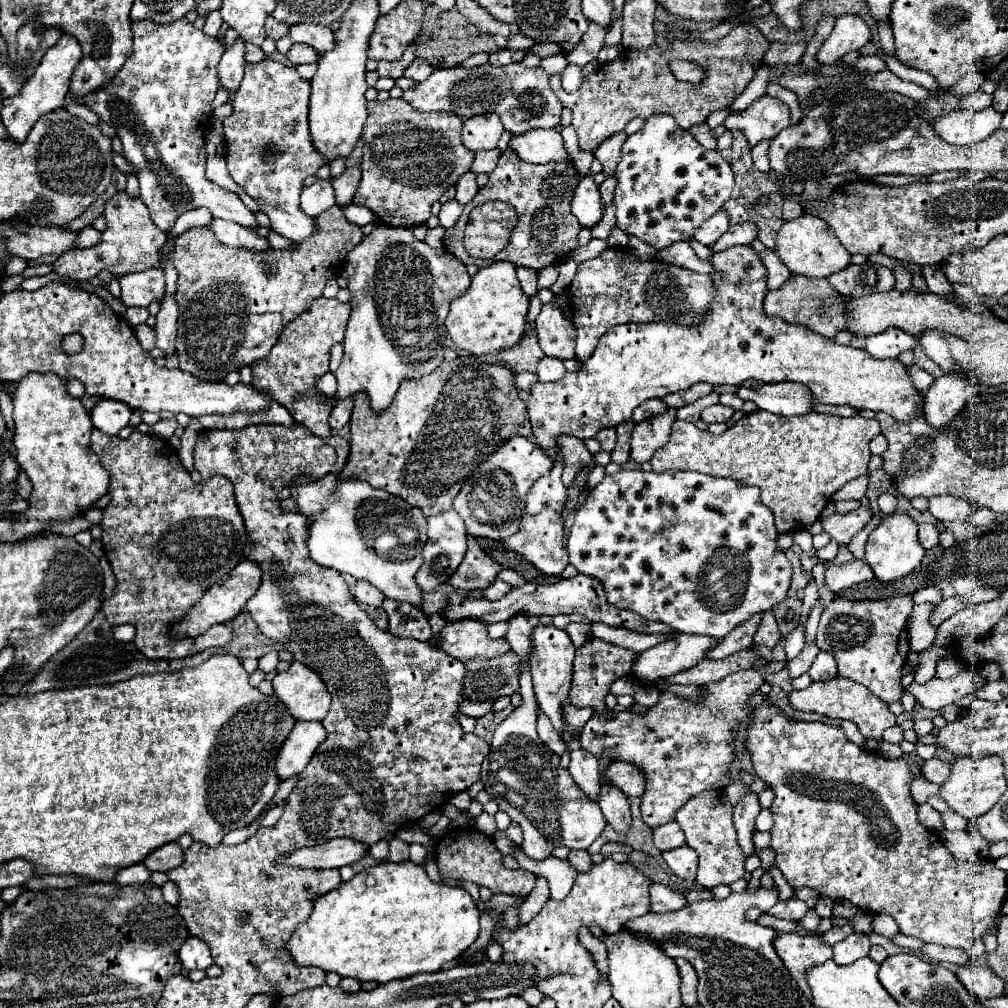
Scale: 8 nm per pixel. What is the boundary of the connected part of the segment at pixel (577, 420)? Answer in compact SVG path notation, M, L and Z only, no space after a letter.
M749 245L731 247L723 253L713 253L711 265L719 271L713 275L717 295L711 305L711 313L697 327L679 327L667 323L651 325L615 325L609 329L589 361L581 365L575 373L565 373L553 383L533 383L529 389L529 399L525 401L531 419L533 435L537 445L545 453L557 449L557 439L561 435L573 435L579 439L593 439L603 427L617 427L621 421L629 421L633 409L647 399L665 397L689 389L691 385L705 381L709 385L741 385L745 379L757 379L765 383L779 381L799 381L807 385L819 403L831 405L851 405L855 409L869 409L873 413L887 413L897 421L909 423L923 413L923 395L915 389L907 367L899 359L873 359L863 349L853 349L849 345L835 345L831 339L823 339L801 325L787 325L779 317L763 317L763 297L767 289L765 269L759 257Z

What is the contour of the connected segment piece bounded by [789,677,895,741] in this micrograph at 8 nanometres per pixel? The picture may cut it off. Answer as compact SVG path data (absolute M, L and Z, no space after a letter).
M835 677L829 681L817 681L817 683L811 683L807 689L791 691L789 693L789 705L795 711L821 713L821 715L827 715L833 719L849 719L859 727L859 731L865 737L877 739L877 741L881 741L881 735L887 727L895 725L895 715L889 711L889 705L883 705L883 701L875 699L875 695L867 687L863 687L851 679L845 679L845 677Z

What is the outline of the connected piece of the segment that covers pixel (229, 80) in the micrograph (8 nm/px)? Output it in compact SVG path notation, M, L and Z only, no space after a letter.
M237 39L237 43L227 49L219 61L219 85L229 91L229 97L233 99L241 79L243 79L243 69L245 69L245 43L243 39Z

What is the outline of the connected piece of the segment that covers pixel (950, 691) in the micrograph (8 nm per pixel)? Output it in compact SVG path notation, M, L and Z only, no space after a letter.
M963 669L957 677L951 679L939 679L933 677L927 683L911 683L907 689L915 695L917 703L927 709L941 709L945 705L951 705L959 701L961 697L969 693L977 693L987 681L979 675L973 673L971 669Z

